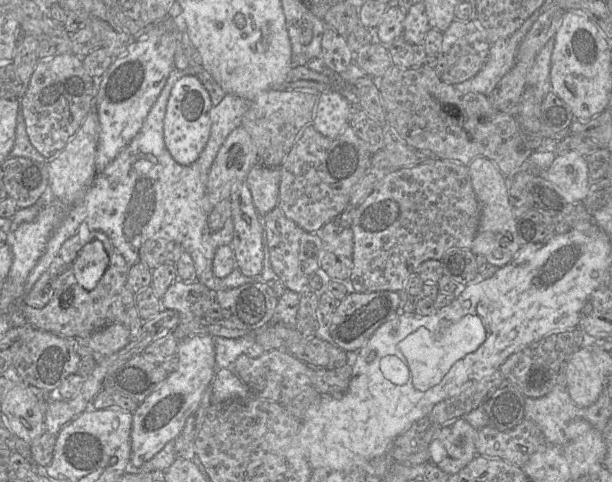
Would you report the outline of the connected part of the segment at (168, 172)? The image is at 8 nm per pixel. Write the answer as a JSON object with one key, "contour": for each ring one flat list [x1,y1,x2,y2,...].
{"contour":[[186,69,172,70,139,133,101,173,97,173,81,200,66,212,52,232,43,255,29,273,24,285,24,296,30,292,29,290,48,269,63,243,78,233,82,223,85,223,90,231,105,233,129,266,139,261,140,248,147,240,164,238,175,241,191,255,198,281,212,292,237,288,255,281,270,283,278,278,272,268,270,253,266,247,265,219,260,214,259,223,264,252,261,275,247,277,237,267,224,278,217,278,214,275,215,252,222,245,231,245,234,236,234,222,230,217,221,230,212,232,209,229,208,217,213,207,207,198,207,180,221,146,229,134,241,126,250,101,227,93,222,101,213,106,211,110,211,133,199,158,191,165,181,165,173,159,166,148,163,125,172,87,176,81,186,75,188,75]]}

